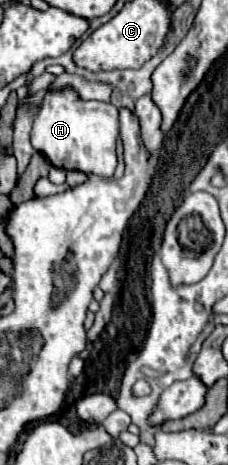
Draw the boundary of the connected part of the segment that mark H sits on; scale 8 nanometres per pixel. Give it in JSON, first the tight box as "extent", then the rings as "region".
{"extent":[31,91,117,177],"region":[[[49,91],[41,101],[41,111],[35,117],[31,143],[43,153],[51,165],[63,169],[77,169],[83,173],[95,173],[101,177],[111,177],[117,167],[117,107],[111,103],[83,101],[73,91]]]}

